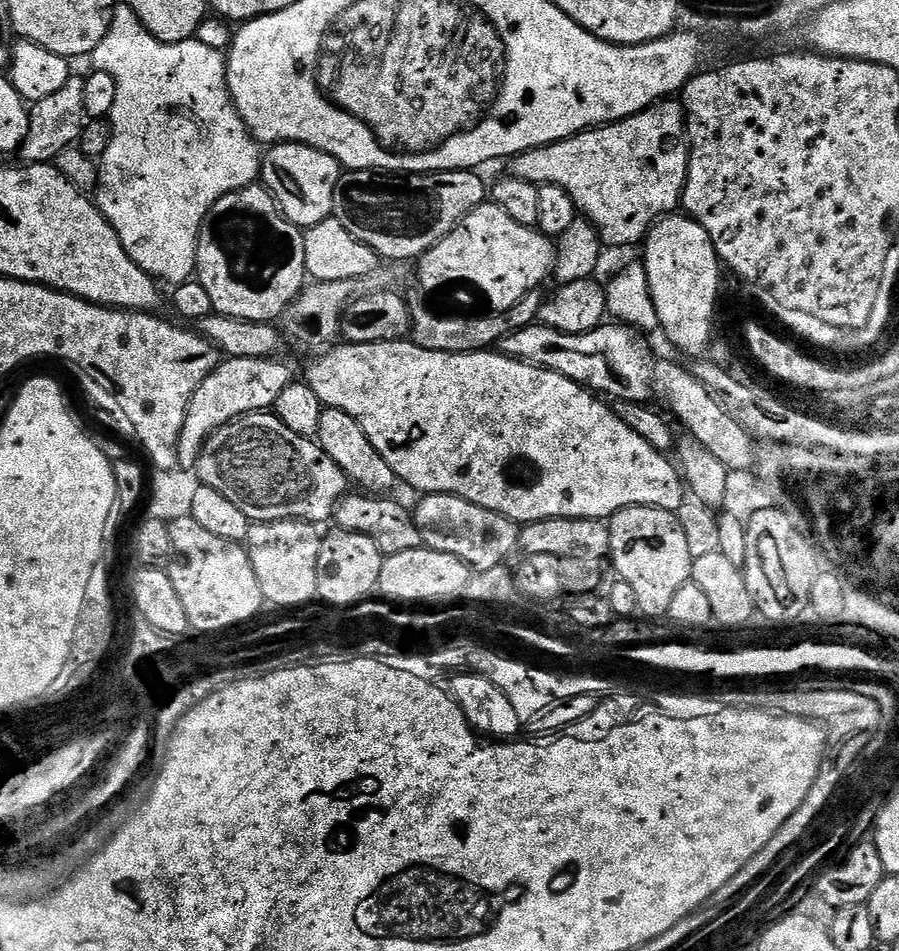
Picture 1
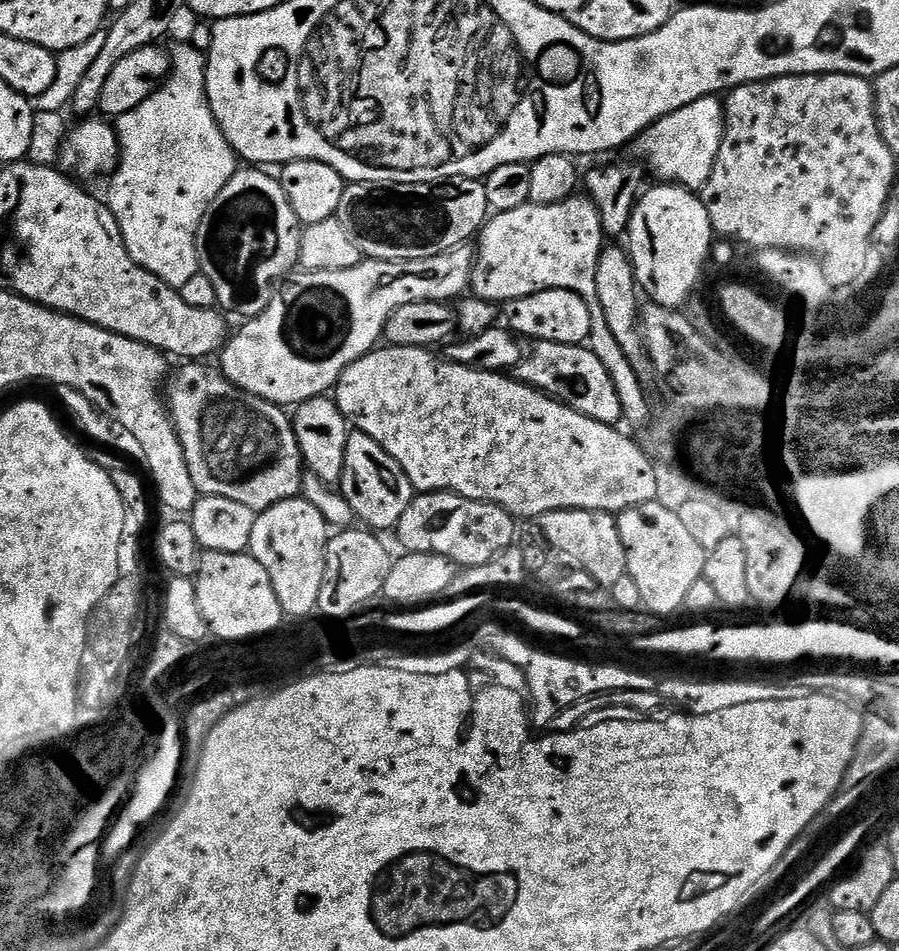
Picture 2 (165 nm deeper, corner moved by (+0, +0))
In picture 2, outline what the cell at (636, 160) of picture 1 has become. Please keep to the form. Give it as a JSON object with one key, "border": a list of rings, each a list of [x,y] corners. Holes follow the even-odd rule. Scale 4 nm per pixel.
{"border":[[[720,96],[698,98],[674,114],[666,114],[640,133],[630,145],[635,159],[646,163],[647,171],[653,181],[661,184],[678,184],[690,192],[703,192],[710,174],[714,171],[714,162],[724,137],[724,106]]]}

